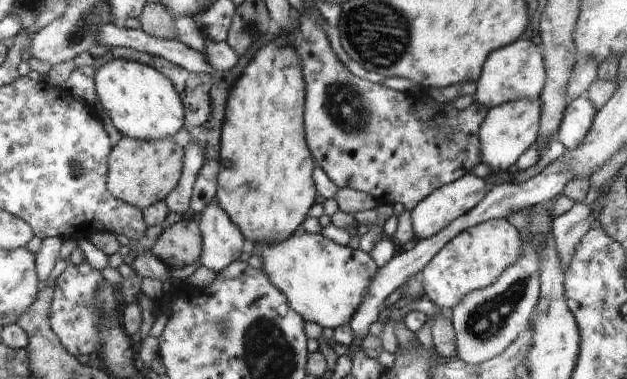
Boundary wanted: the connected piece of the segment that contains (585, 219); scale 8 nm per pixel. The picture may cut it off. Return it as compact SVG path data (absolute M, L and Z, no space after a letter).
M583 203L574 204L569 211L556 217L551 223L550 232L555 238L556 250L565 270L571 266L581 238L588 233L596 218L596 208Z

